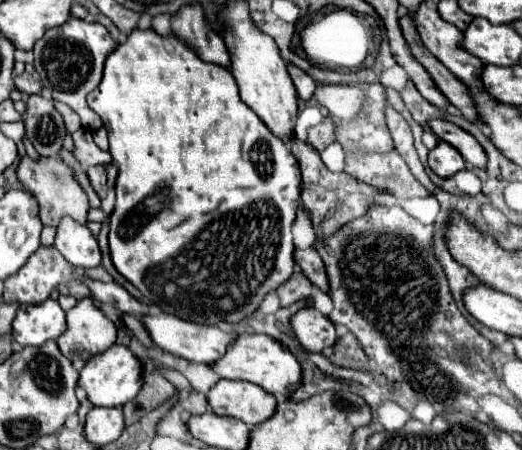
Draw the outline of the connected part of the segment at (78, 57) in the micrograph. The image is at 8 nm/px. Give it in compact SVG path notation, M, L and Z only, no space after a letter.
M71 17L63 27L49 29L33 49L35 71L41 75L43 87L53 91L51 95L55 101L67 103L81 117L83 127L87 127L89 131L99 129L103 123L99 121L99 115L95 115L95 111L89 109L87 95L101 83L103 63L113 47L115 47L115 41L111 39L109 31L101 23L89 23L89 21Z

